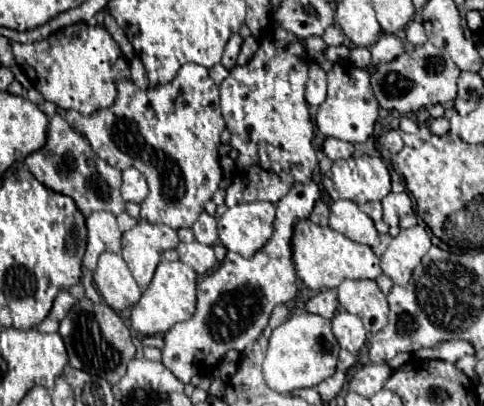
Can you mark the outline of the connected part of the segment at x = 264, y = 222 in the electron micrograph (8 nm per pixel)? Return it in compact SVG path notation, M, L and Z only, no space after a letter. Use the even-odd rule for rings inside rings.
M269 201L237 203L219 219L219 239L243 257L251 257L273 235L275 205Z

